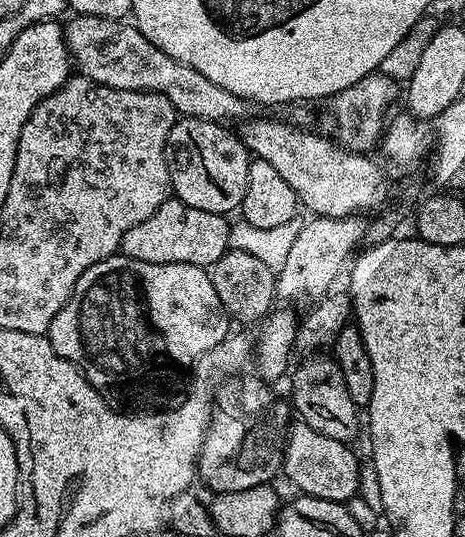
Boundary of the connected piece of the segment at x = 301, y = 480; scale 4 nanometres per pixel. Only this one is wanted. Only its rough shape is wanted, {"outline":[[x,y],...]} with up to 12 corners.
{"outline":[[303,422],[285,433],[281,471],[303,496],[359,495],[353,447]]}

